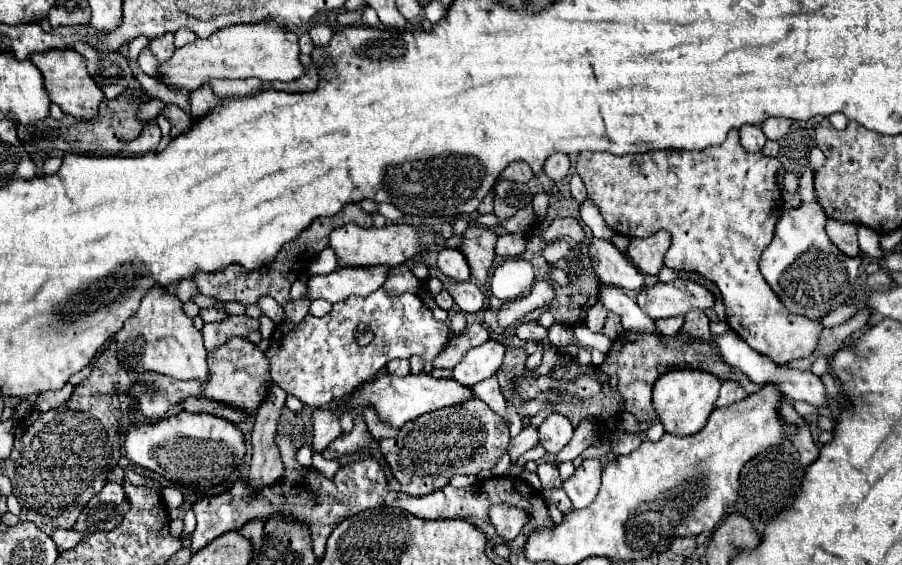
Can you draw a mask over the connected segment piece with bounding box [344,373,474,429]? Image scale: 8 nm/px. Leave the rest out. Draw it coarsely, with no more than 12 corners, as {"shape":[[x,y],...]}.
{"shape":[[380,375],[346,397],[402,427],[474,397],[454,379]]}

